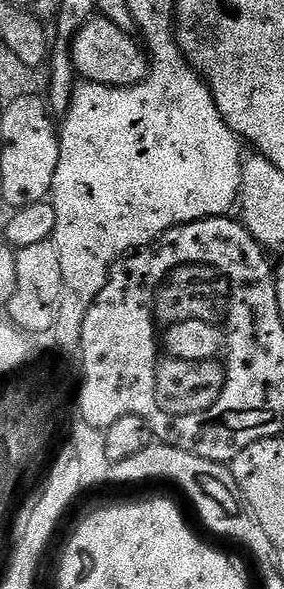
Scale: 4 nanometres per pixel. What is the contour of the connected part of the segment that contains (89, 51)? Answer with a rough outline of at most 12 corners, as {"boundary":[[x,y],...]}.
{"boundary":[[95,16],[74,36],[86,82],[134,86],[151,69],[130,31]]}

